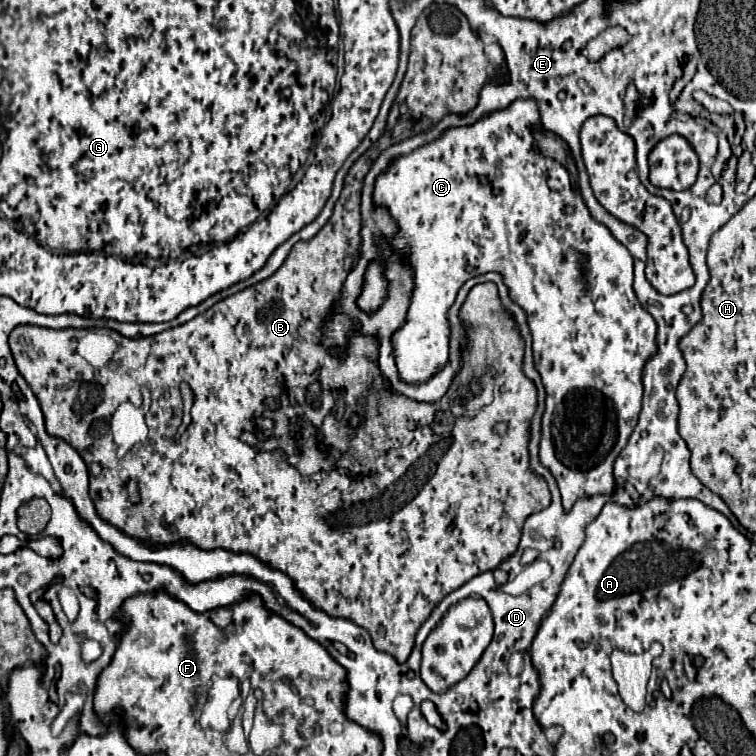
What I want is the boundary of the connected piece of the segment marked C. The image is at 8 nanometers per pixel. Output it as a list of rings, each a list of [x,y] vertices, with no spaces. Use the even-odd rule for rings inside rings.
[[[518,99],[508,109],[496,111],[496,113],[480,119],[472,127],[448,129],[434,143],[428,143],[428,145],[416,149],[414,153],[410,153],[406,157],[398,157],[396,161],[392,161],[388,171],[384,171],[376,181],[374,203],[382,205],[382,207],[388,207],[392,217],[398,221],[398,227],[400,227],[398,235],[392,241],[392,247],[384,247],[384,255],[390,255],[392,251],[398,251],[398,253],[410,251],[412,253],[410,261],[412,261],[412,267],[414,267],[416,289],[414,289],[414,297],[412,297],[412,303],[410,303],[410,309],[408,309],[406,323],[392,337],[398,369],[406,369],[406,373],[410,373],[410,377],[412,377],[414,367],[418,367],[418,373],[434,375],[448,361],[448,333],[450,331],[448,331],[446,313],[448,313],[448,307],[454,303],[456,291],[466,281],[466,277],[476,277],[476,275],[486,273],[486,271],[502,273],[504,283],[510,289],[510,297],[518,305],[522,305],[524,311],[528,313],[528,325],[530,325],[532,339],[534,339],[534,345],[532,345],[534,347],[534,363],[536,363],[536,369],[542,375],[542,381],[544,381],[544,387],[546,387],[546,393],[548,393],[546,411],[544,411],[544,417],[542,417],[540,461],[556,477],[560,493],[562,493],[562,505],[568,511],[574,505],[574,501],[580,499],[580,497],[598,495],[598,493],[614,493],[616,481],[614,481],[614,475],[612,475],[612,463],[618,457],[618,453],[624,449],[624,445],[628,443],[628,437],[634,431],[634,425],[638,423],[638,413],[642,409],[642,369],[644,369],[644,363],[648,361],[648,357],[656,353],[656,321],[650,317],[650,313],[644,311],[644,307],[640,305],[640,301],[634,295],[632,255],[624,247],[620,247],[616,237],[604,225],[600,225],[598,221],[594,221],[590,217],[590,211],[588,211],[586,203],[582,201],[582,195],[580,195],[580,189],[578,189],[578,171],[576,171],[574,161],[568,157],[566,163],[558,163],[556,159],[542,155],[542,151],[536,147],[530,127],[540,127],[538,121],[540,121],[538,105],[530,99]]]

